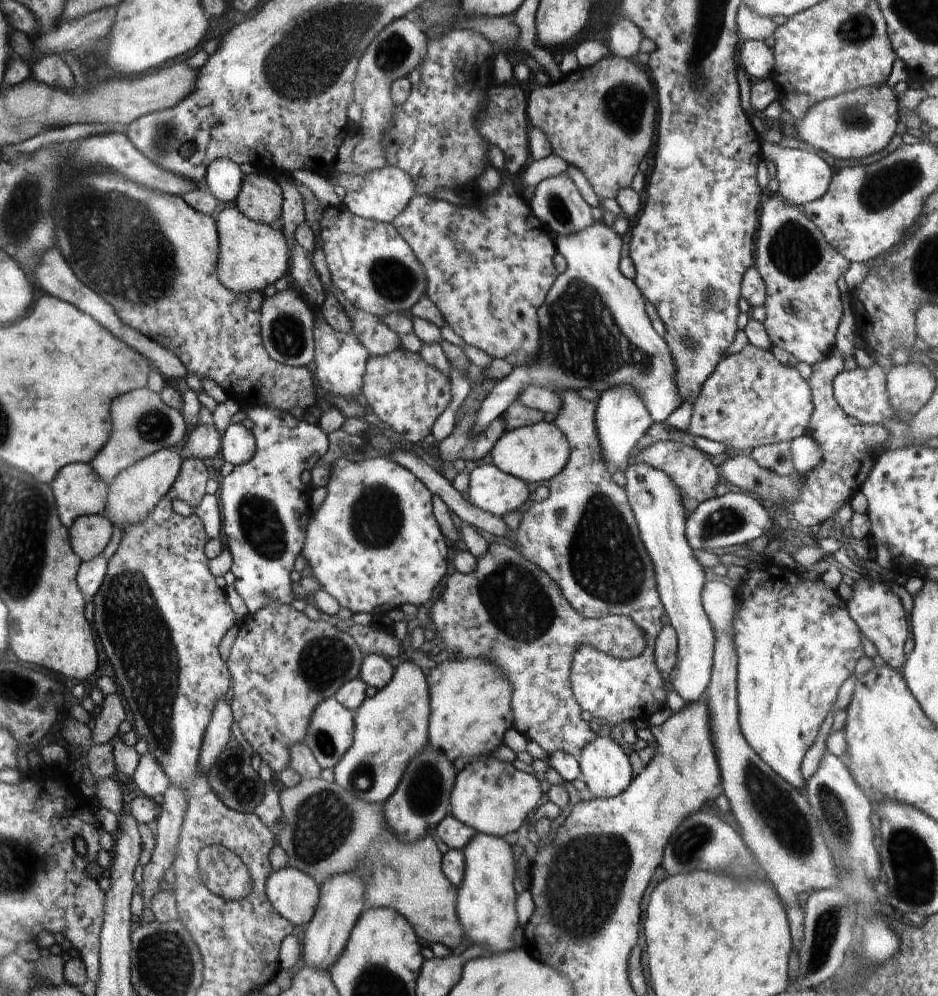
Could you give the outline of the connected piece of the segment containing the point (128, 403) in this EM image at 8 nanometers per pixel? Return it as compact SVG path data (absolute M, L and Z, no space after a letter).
M136 390L134 394L124 394L114 402L114 438L110 446L98 454L90 466L105 480L112 484L138 462L166 448L180 448L184 444L184 435L189 433L184 422L182 411L175 410L161 399L161 396L150 390Z

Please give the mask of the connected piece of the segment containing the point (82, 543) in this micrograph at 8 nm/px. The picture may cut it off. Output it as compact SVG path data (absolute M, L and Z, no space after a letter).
M87 515L79 517L77 521L72 524L72 527L68 528L73 551L80 556L81 562L100 557L100 552L108 546L110 538L112 538L112 530L114 530L110 522L105 515Z

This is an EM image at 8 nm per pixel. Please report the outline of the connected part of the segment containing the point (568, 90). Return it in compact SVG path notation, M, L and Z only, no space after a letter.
M611 54L606 56L606 58L602 58L600 62L596 62L594 66L590 66L590 68L582 69L579 67L555 83L534 88L527 102L527 118L530 126L539 128L545 134L554 156L562 158L568 166L574 166L574 168L578 168L584 174L586 181L592 186L594 193L601 202L607 199L616 199L620 190L630 188L635 175L639 172L640 163L646 157L652 142L654 142L654 122L656 122L656 113L658 111L658 92L656 92L656 86L651 80L651 75L646 67L638 63L635 58L623 58Z

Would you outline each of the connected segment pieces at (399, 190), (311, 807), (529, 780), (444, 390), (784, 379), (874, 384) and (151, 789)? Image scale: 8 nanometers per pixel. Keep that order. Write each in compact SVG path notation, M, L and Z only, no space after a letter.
M383 166L381 169L363 173L364 186L356 192L347 191L341 206L354 216L360 216L372 222L382 224L392 224L401 214L410 200L416 195L414 184L410 182L410 176L404 170L394 168L394 166Z
M321 777L302 779L297 786L286 788L286 790L279 794L279 802L282 809L282 817L274 830L276 843L282 846L282 850L286 852L288 865L296 868L296 870L302 870L306 876L310 876L310 878L317 883L318 888L320 888L326 880L330 880L330 878L336 876L336 874L352 872L354 866L356 866L356 870L362 870L362 878L364 878L364 882L366 882L366 888L364 888L364 906L366 909L370 910L370 908L385 907L396 910L396 912L401 914L402 918L406 918L406 922L410 922L414 934L429 943L440 942L440 944L447 946L448 949L456 948L460 942L462 942L462 939L465 938L462 926L460 926L460 922L458 922L458 916L456 916L456 889L442 871L443 855L440 850L438 850L436 841L433 838L435 828L426 830L426 836L424 836L424 838L418 838L418 842L402 842L402 838L398 838L396 834L392 834L392 832L390 832L390 826L386 824L386 818L384 818L384 803L373 804L372 802L366 802L364 798L357 796L356 792L344 790L344 788L340 788L335 781L328 782Z
M491 755L486 760L473 760L458 772L450 794L450 815L478 833L502 837L522 827L528 814L538 806L542 792L540 781L534 775L520 772L511 763Z
M401 346L390 354L369 358L362 382L362 396L366 398L368 407L373 410L376 422L400 434L406 442L423 444L431 437L434 423L452 400L451 380L448 380L448 376L444 376L438 368L426 364L419 353L412 353Z
M746 344L738 354L725 356L706 378L685 432L742 452L776 442L788 442L807 433L814 408L808 380L798 370L781 364L771 350Z
M874 359L874 364L869 368L858 368L847 371L842 370L835 378L832 384L831 394L836 400L836 404L846 417L862 425L881 425L885 420L898 420L898 412L894 410L888 390L886 390L886 373Z
M148 753L141 756L138 768L136 768L134 776L132 776L132 782L150 799L158 796L158 794L164 795L169 788L166 772L152 758L152 754Z

